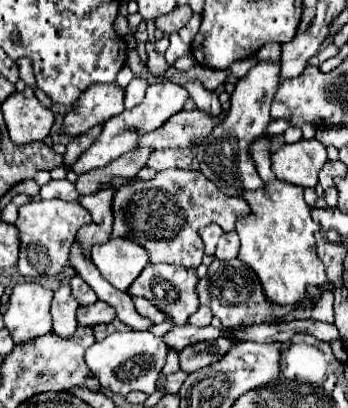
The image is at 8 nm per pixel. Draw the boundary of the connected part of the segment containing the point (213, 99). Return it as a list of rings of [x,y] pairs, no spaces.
[[[193,81],[191,85],[185,85],[185,89],[189,91],[189,97],[195,101],[195,107],[207,115],[221,115],[221,103],[217,99],[215,91],[207,91],[203,85],[199,85],[199,81]]]

